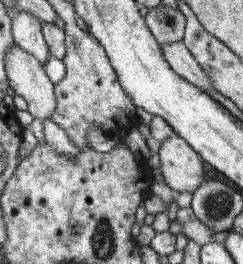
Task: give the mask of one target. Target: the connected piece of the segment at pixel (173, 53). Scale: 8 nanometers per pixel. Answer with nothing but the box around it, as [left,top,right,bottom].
[161,42,212,92]

